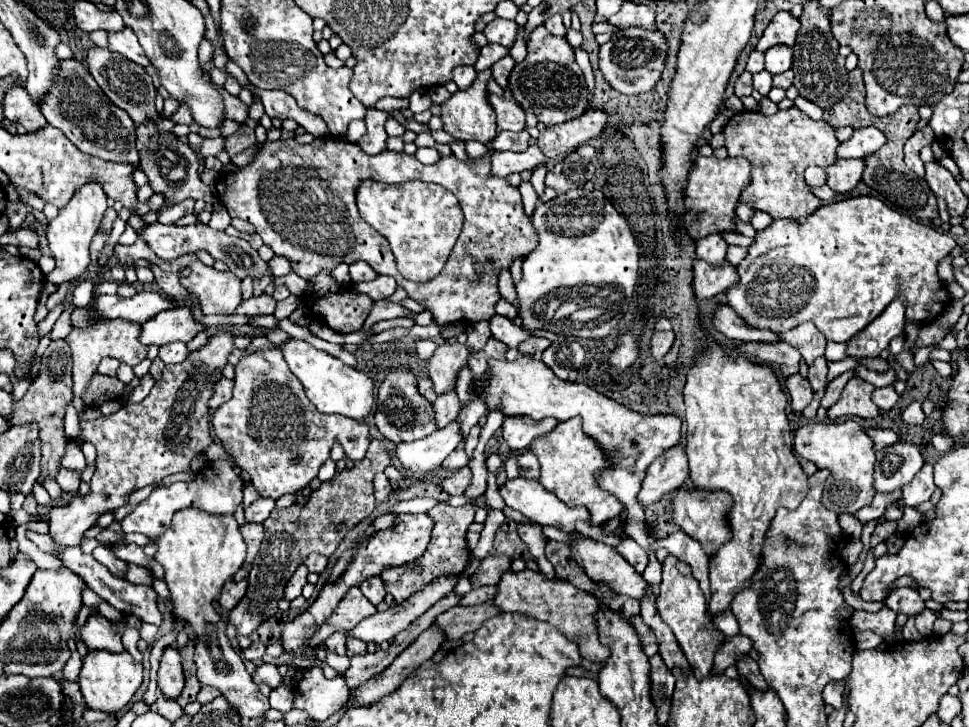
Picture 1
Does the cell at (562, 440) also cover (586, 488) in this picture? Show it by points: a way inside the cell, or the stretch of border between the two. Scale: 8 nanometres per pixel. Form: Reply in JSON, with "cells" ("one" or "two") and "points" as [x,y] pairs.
{"cells":"one","points":[[574,462]]}

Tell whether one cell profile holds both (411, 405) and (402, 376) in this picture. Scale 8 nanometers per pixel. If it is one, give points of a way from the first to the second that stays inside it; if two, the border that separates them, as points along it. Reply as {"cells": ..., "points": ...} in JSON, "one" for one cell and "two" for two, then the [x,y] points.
{"cells":"one","points":[[407,391]]}

